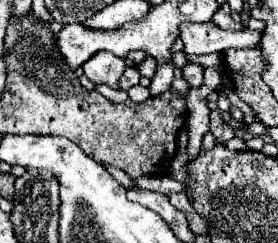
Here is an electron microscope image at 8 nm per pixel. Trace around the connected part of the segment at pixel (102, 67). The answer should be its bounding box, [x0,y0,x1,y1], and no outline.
[81,52,125,90]

